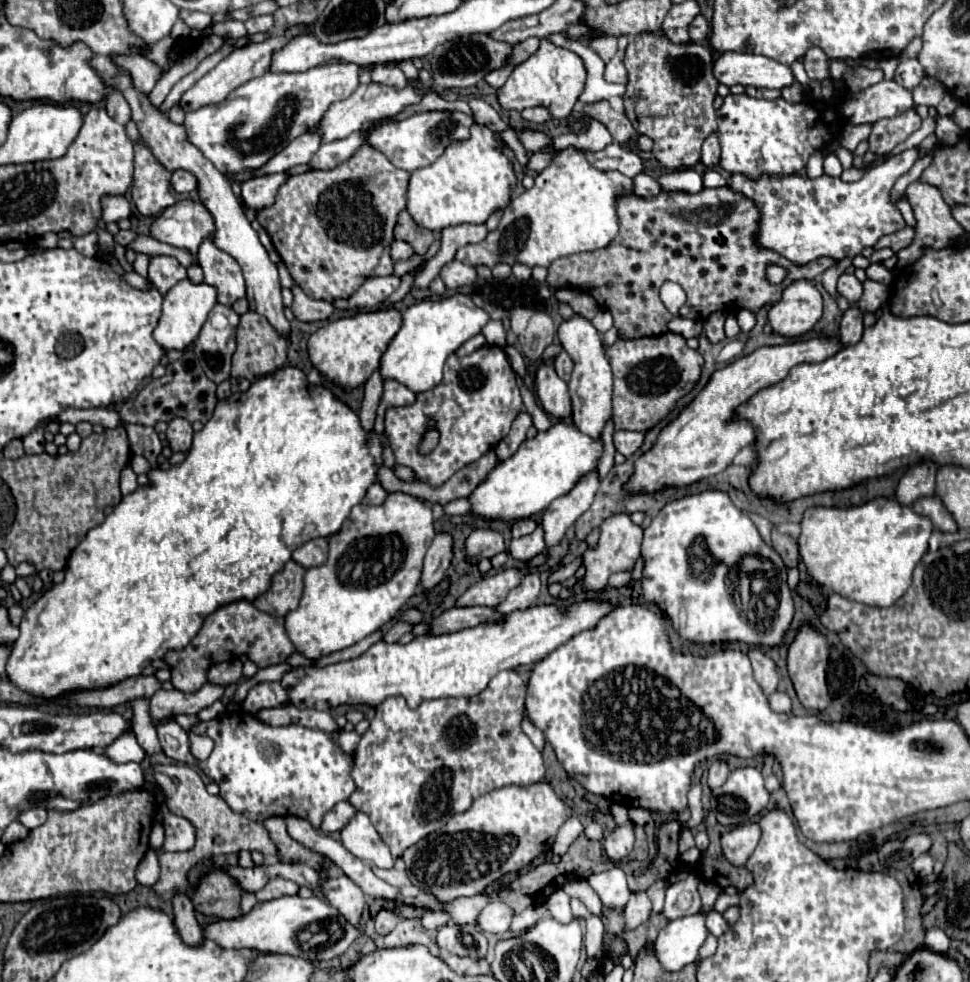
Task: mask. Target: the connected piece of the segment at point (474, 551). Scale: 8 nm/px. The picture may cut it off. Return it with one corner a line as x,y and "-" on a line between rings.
475,528
467,542
467,556
473,560
481,560
481,558
493,558
495,554
505,550
503,544
503,536
497,530
491,528

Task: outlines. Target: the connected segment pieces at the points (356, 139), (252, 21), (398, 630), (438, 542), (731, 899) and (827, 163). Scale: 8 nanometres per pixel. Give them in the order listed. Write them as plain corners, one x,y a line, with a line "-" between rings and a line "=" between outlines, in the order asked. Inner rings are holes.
353,132
351,136
335,142
321,144
321,148
315,152
315,156
309,162
311,170
329,170
335,168
337,164
345,162
357,148
361,148
363,136
361,132
=
255,16
249,18
245,22
247,34
255,34
255,32
271,32
273,30
273,16
=
397,622
397,624
383,636
383,640
385,640
385,642
397,642
405,632
411,632
411,626
405,624
405,622
=
439,532
425,554
425,566
421,574
421,584
425,590
437,586
447,574
453,560
453,536
449,532
=
723,892
723,894
721,894
719,898
717,898
717,904
715,904
715,910
723,914
723,912
725,912
725,910
727,910
727,908
729,908
731,904
739,904
739,902
740,902
740,893
731,896
=
827,154
824,158
824,173
833,176
840,177
843,172
843,167
839,159
833,154

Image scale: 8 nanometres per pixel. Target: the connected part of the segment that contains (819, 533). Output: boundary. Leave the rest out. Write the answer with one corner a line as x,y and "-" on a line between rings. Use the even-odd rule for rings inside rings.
873,498
861,506
851,508
829,508
829,506
813,506
807,508
801,520
801,536
799,536
799,554
813,576
823,588
831,588
837,594
851,598
869,606
891,606
895,604
911,586
911,576
927,552
927,542
933,532
933,524
927,516
917,514
911,506
903,506
897,500
889,498

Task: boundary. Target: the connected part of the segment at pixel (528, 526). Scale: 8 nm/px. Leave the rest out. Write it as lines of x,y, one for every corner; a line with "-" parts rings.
533,518
515,520
515,524
513,524
513,536
519,538
519,536
525,536
525,534
531,534
535,528
537,528
537,522

